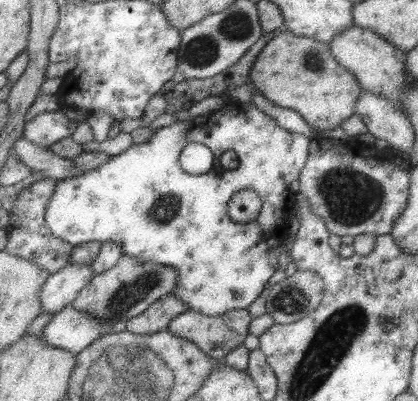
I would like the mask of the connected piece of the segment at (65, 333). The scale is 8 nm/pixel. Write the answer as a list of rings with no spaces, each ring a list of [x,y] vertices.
[[[68,305],[52,315],[38,338],[53,348],[77,354],[101,335],[121,332],[125,327],[125,320],[108,324]]]

